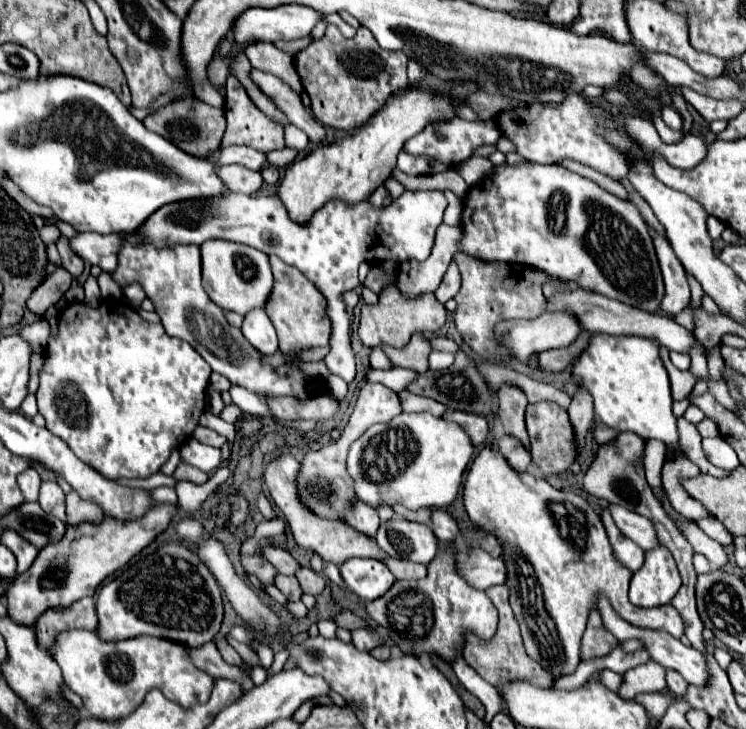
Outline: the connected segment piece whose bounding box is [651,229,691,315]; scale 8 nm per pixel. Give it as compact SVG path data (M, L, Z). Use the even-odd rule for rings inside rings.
M651 229L651 235L653 235L653 243L657 249L659 263L661 263L661 273L665 279L665 297L661 301L661 313L679 315L683 309L689 307L689 301L691 301L685 269L679 263L679 259L675 257L667 239L655 233L653 229Z

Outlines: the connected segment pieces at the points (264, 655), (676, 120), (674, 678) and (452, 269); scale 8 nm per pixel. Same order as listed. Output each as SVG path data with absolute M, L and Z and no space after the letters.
M255 641L253 647L255 647L255 651L257 651L259 659L261 659L261 665L263 665L265 669L269 669L269 665L271 665L271 661L273 661L273 651L271 651L271 647L269 647L267 643L261 643L261 641Z
M665 105L665 107L663 107L661 117L663 117L663 121L665 121L671 129L675 129L675 131L683 131L683 121L681 121L681 115L679 115L679 113L677 113L671 105Z
M667 669L667 687L669 687L669 691L681 695L681 693L687 689L687 685L689 685L689 683L687 683L677 671Z
M451 263L443 281L441 281L441 285L435 289L435 297L439 299L439 303L445 303L459 293L459 287L461 287L461 275L459 275L457 265Z

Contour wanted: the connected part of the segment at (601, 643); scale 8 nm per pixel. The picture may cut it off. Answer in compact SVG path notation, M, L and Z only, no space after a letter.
M591 611L587 631L585 631L583 643L581 643L581 659L607 655L613 647L617 647L617 639L605 629L599 611Z

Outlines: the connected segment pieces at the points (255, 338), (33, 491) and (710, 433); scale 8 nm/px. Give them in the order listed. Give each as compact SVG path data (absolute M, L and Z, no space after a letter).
M259 307L251 309L243 319L241 331L247 337L247 341L251 341L253 347L257 347L263 355L271 355L279 349L275 327L269 321L265 309L259 309Z
M35 467L25 469L25 471L17 477L17 483L19 483L21 491L23 491L25 501L37 501L39 485L41 485L41 477L39 477L39 473L37 473Z
M705 418L700 423L698 423L696 425L696 428L699 431L702 438L714 438L720 436L717 425L709 418Z

